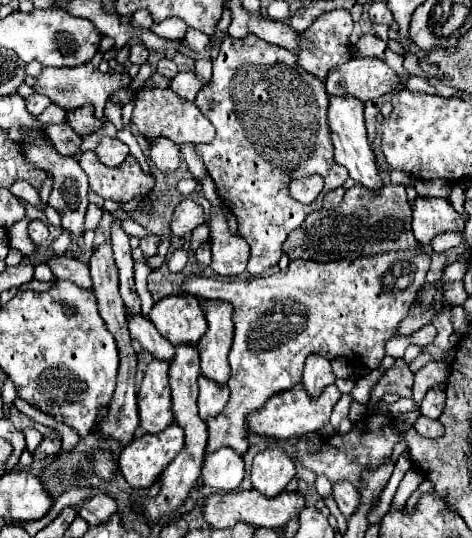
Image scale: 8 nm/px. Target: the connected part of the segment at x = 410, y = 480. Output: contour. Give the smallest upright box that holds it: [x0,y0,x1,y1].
[390,470,422,512]

